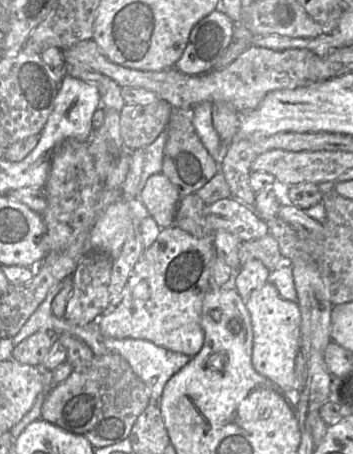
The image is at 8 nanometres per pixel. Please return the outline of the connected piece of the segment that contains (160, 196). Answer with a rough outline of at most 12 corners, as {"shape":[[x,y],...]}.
{"shape":[[162,173],[140,193],[160,228],[174,225],[180,199]]}

